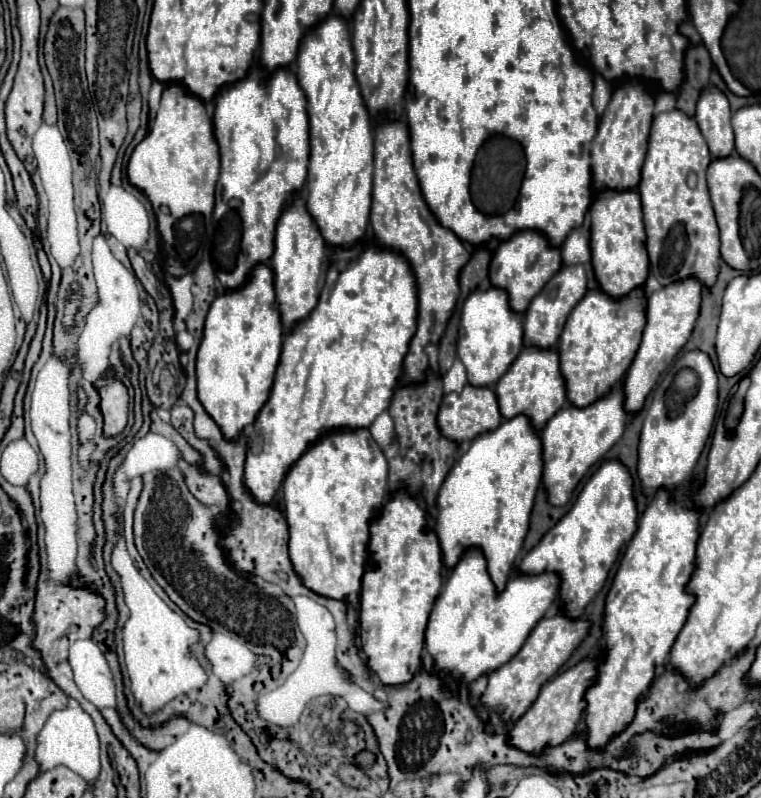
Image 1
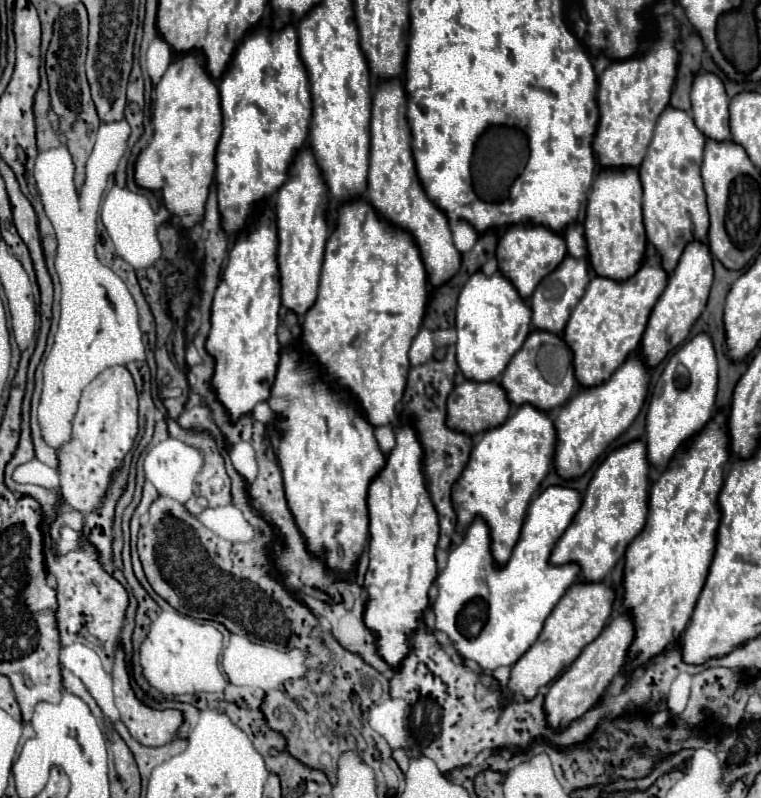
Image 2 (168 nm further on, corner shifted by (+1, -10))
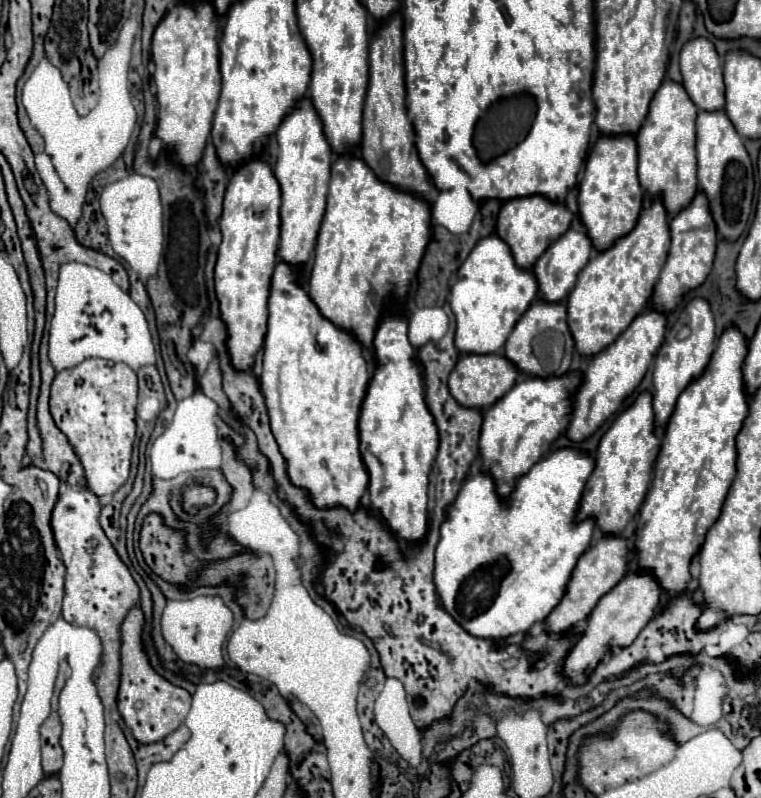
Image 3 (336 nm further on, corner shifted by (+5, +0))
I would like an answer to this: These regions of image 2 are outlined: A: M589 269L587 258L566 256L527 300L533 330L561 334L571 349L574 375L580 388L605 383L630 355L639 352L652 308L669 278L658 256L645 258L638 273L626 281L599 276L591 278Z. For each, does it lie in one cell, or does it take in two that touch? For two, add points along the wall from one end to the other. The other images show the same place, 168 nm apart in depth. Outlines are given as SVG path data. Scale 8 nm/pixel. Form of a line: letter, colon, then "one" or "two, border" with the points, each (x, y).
A: two, border (591, 278), (584, 293), (571, 310), (562, 334)

